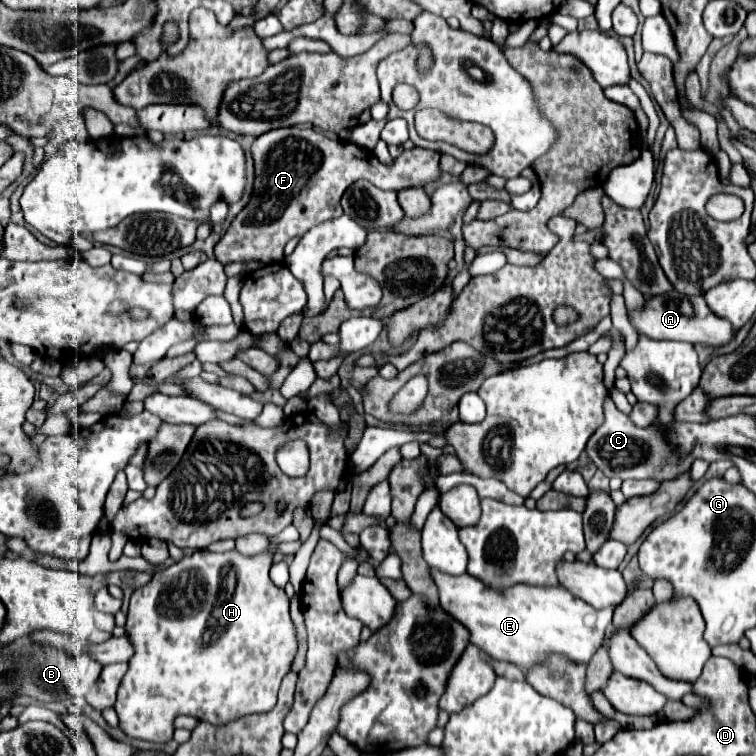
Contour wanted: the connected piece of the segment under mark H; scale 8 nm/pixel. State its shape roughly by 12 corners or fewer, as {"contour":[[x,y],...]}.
{"contour":[[275,547],[132,592],[133,739],[272,710],[298,640]]}

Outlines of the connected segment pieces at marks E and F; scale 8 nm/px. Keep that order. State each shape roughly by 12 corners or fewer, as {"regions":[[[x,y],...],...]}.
{"regions":[[[436,568],[470,644],[522,670],[588,664],[612,624],[562,586],[498,592]],[[312,128],[252,144],[254,186],[214,246],[222,264],[280,262],[290,238],[342,216],[356,180],[440,178],[434,150],[392,166]]]}

